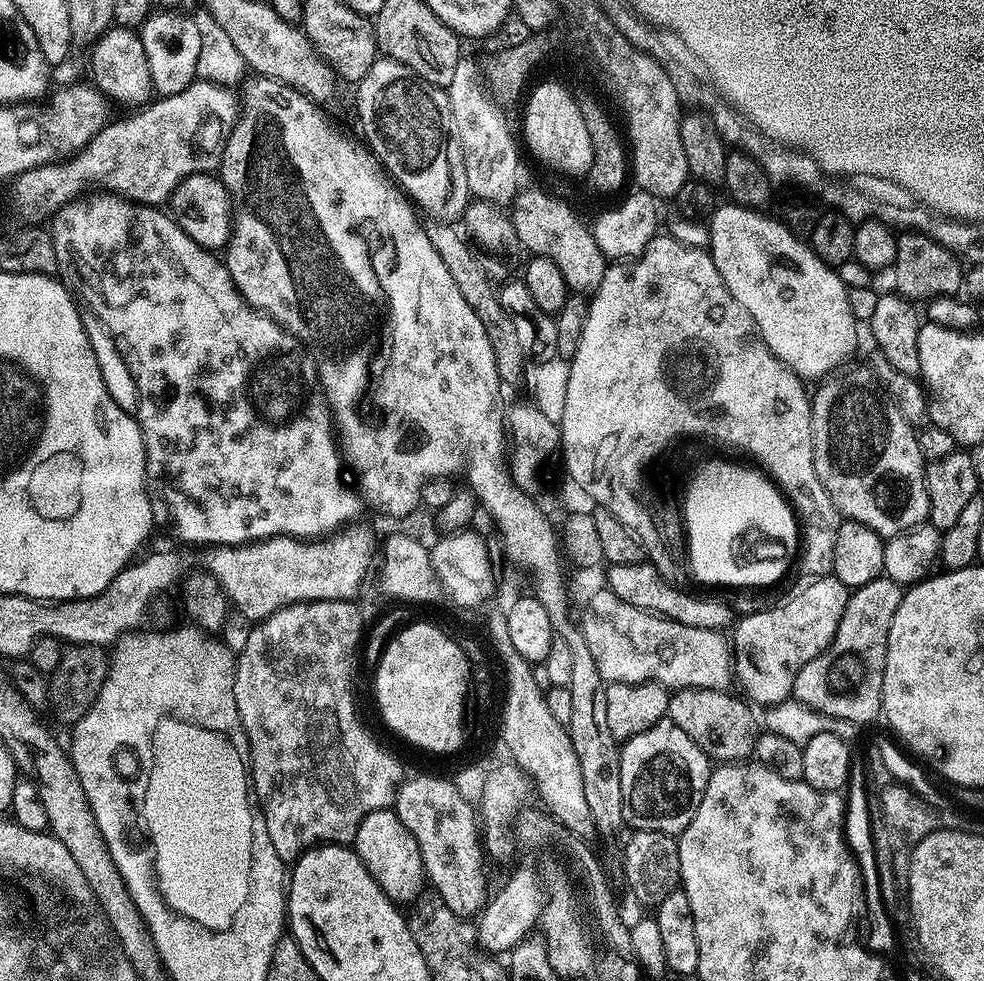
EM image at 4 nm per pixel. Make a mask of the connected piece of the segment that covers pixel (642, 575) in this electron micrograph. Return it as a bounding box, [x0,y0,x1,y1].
[606,562,734,632]

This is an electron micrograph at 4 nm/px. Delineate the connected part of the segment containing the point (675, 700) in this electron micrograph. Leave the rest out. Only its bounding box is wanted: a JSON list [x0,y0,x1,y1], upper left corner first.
[667,688,758,762]

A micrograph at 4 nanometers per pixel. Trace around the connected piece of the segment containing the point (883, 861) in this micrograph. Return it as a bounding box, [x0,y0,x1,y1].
[867,782,938,926]

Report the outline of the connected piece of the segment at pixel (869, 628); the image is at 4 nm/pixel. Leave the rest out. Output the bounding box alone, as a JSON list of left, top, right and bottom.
[792,574,905,726]

